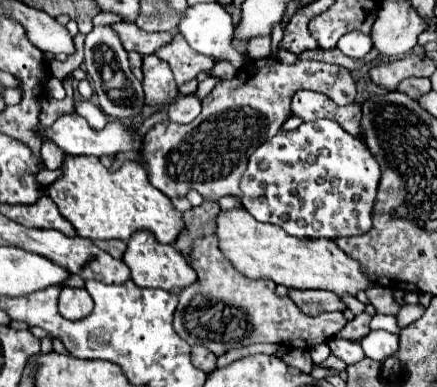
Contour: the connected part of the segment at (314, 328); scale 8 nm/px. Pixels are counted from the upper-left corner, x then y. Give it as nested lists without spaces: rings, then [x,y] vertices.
[[[217,235],[197,237],[191,245],[191,255],[209,255],[211,265],[193,265],[199,279],[179,293],[173,327],[189,345],[203,345],[217,357],[233,347],[247,347],[253,343],[277,343],[309,351],[315,345],[333,339],[347,325],[343,313],[323,313],[311,319],[309,315],[303,315],[289,297],[279,297],[275,293],[275,283],[265,279],[251,281],[245,275],[239,275],[231,261],[221,253]]]

